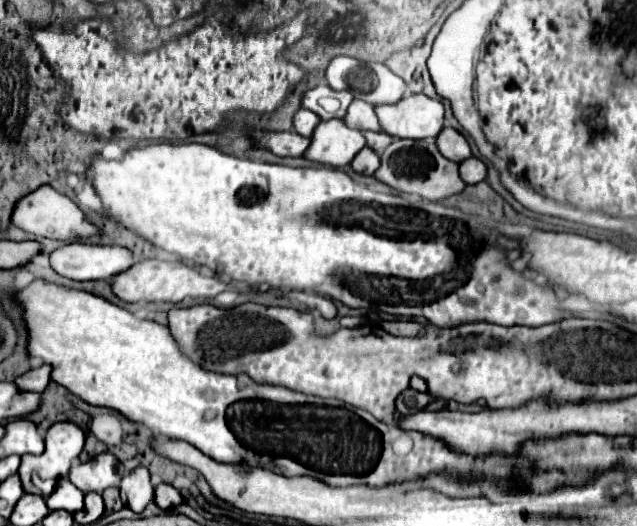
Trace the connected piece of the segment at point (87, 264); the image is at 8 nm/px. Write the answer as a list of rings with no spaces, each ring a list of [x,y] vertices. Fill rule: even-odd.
[[[70,243],[50,255],[54,271],[76,281],[110,279],[134,265],[134,255],[120,245]]]

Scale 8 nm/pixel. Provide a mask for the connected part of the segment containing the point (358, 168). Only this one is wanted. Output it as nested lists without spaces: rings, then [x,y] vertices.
[[[364,147],[352,161],[352,169],[362,175],[374,175],[378,167],[380,167],[380,157],[368,147]]]

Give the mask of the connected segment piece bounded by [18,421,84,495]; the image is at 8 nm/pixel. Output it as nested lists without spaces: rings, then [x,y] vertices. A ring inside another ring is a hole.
[[[54,423],[48,433],[46,433],[46,449],[42,455],[24,455],[22,457],[22,463],[20,463],[20,469],[18,469],[18,475],[22,477],[22,487],[26,493],[34,493],[34,495],[40,495],[40,489],[34,487],[32,483],[32,473],[36,471],[42,479],[60,479],[60,477],[68,477],[68,471],[72,467],[72,463],[78,459],[78,455],[82,453],[84,449],[84,431],[76,425],[76,423]]]

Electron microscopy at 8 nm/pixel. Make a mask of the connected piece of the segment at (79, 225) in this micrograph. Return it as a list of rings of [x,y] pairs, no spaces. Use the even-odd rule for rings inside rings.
[[[42,185],[34,193],[20,199],[12,213],[12,223],[16,227],[32,233],[34,237],[58,239],[58,241],[66,241],[66,243],[76,241],[76,239],[90,239],[90,237],[96,237],[102,233],[102,229],[96,227],[94,223],[90,223],[88,217],[84,215],[84,211],[78,209],[78,205],[70,197],[60,195],[50,185]]]

